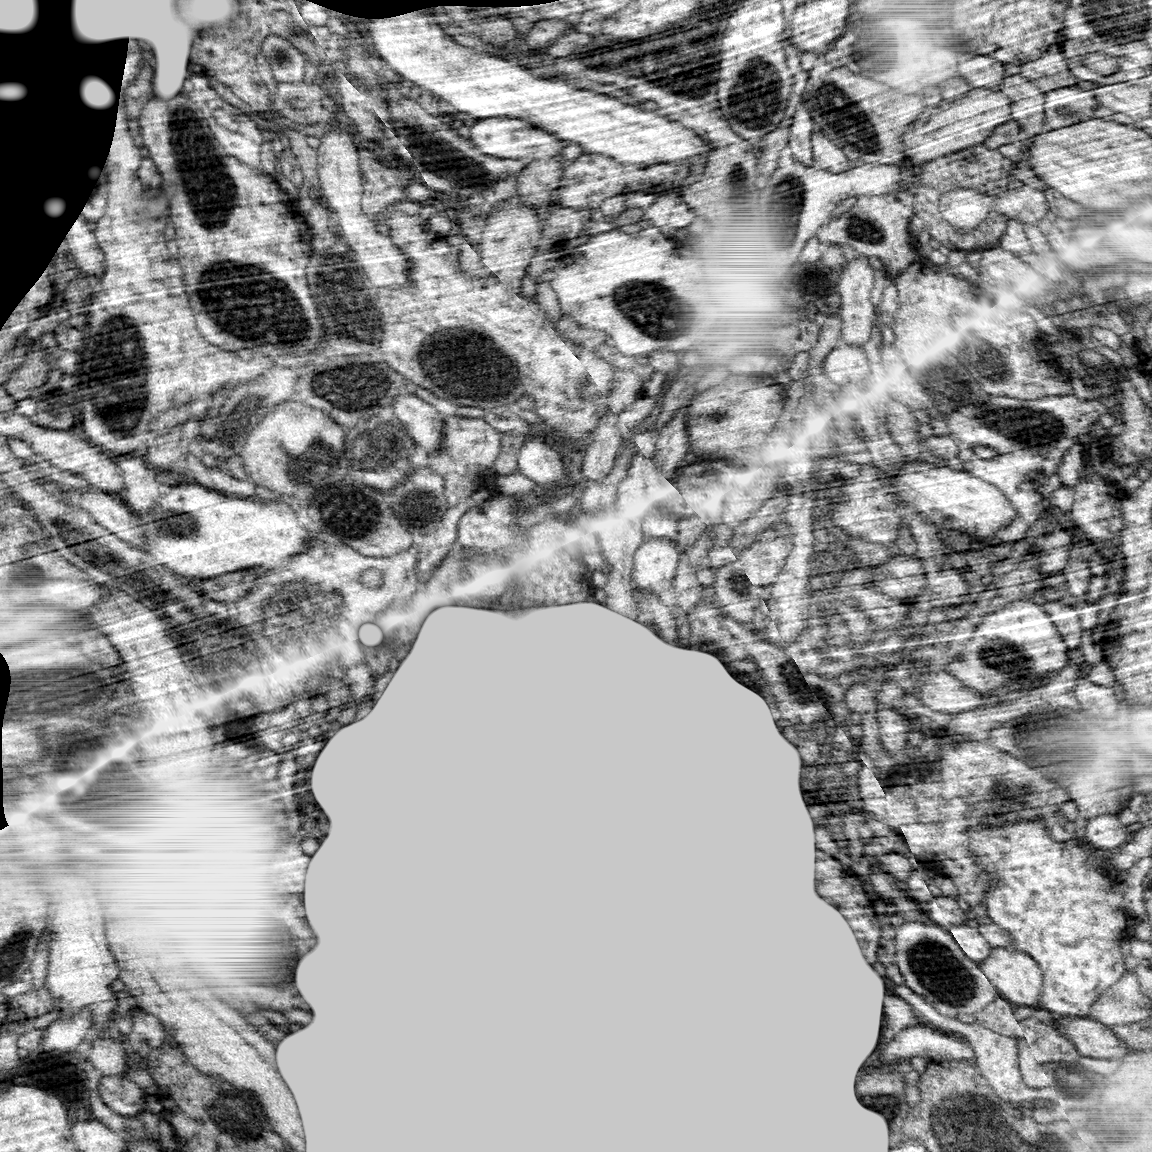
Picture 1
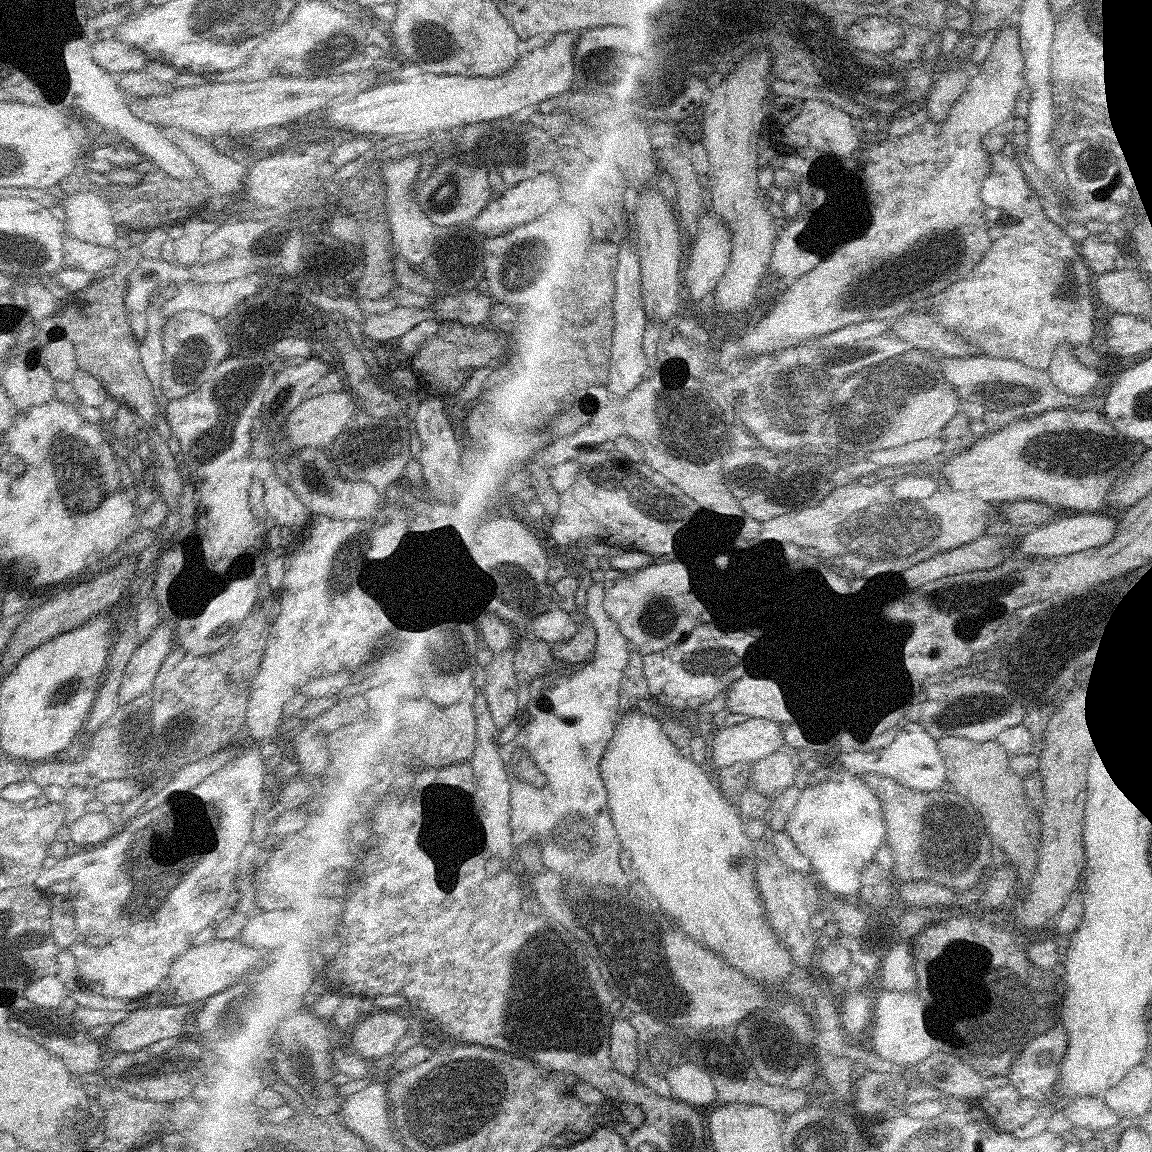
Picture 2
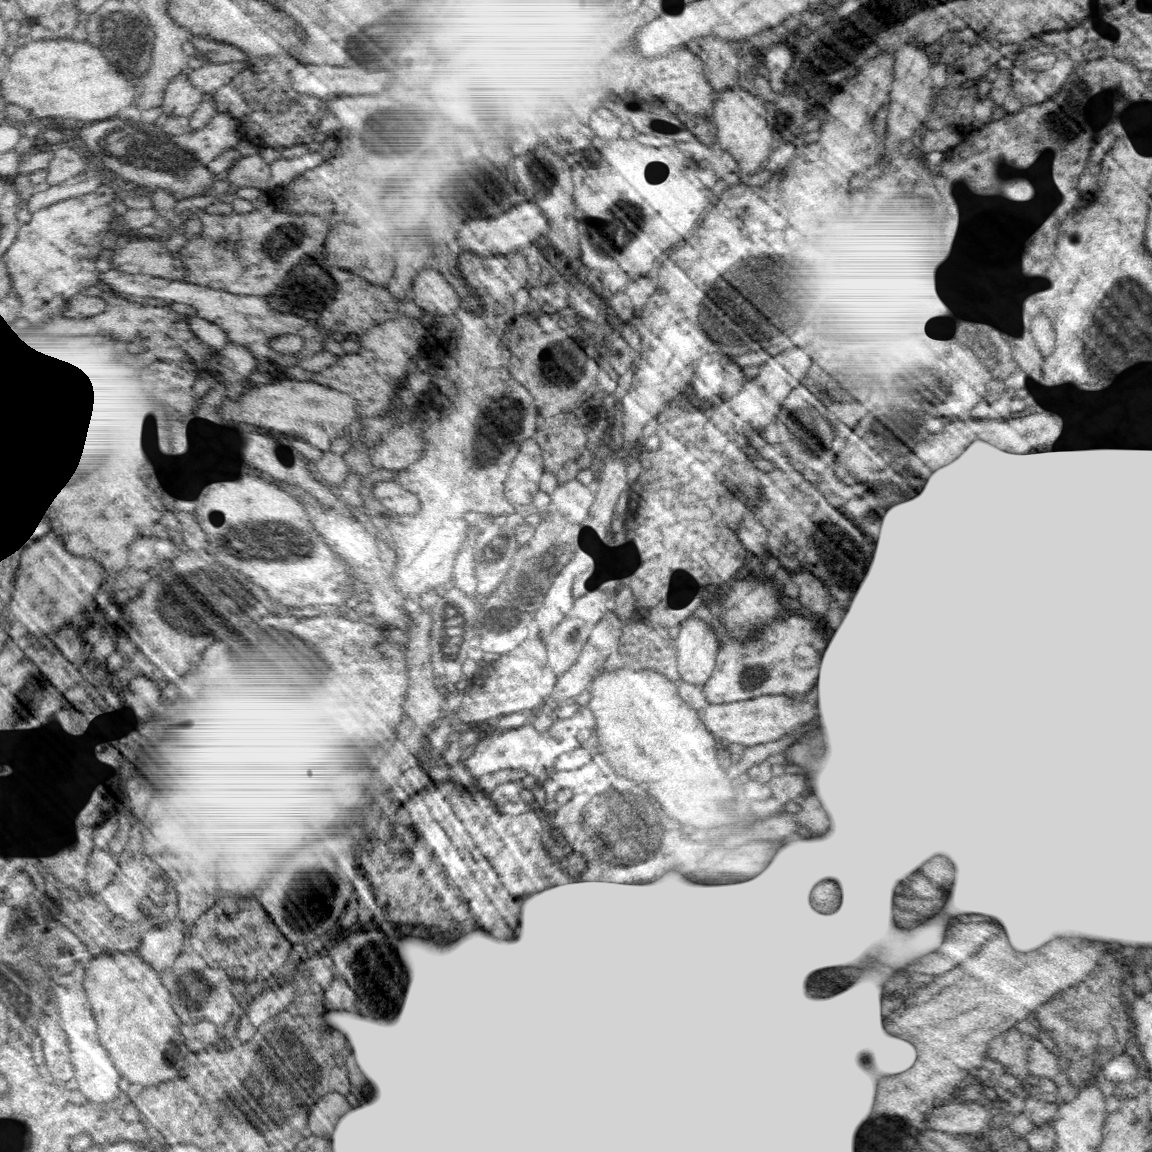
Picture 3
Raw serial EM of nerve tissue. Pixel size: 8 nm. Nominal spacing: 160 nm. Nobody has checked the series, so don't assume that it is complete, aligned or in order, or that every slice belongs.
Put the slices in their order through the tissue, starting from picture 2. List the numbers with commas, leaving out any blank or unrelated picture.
2, 1, 3

